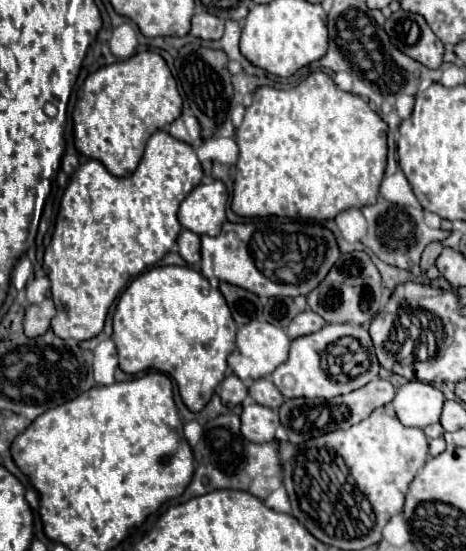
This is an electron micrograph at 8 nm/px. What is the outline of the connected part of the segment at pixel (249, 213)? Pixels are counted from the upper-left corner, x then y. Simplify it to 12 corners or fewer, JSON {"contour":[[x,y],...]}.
{"contour":[[330,75],[262,85],[232,211],[376,203],[388,125]]}

